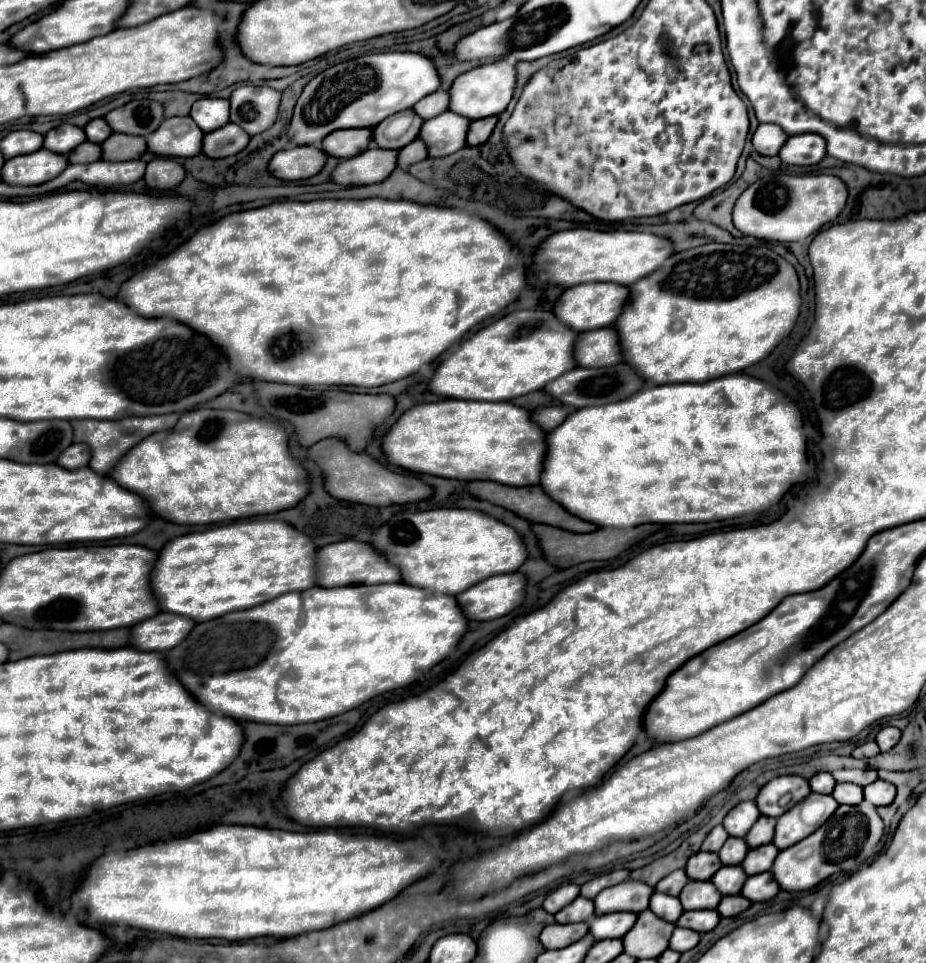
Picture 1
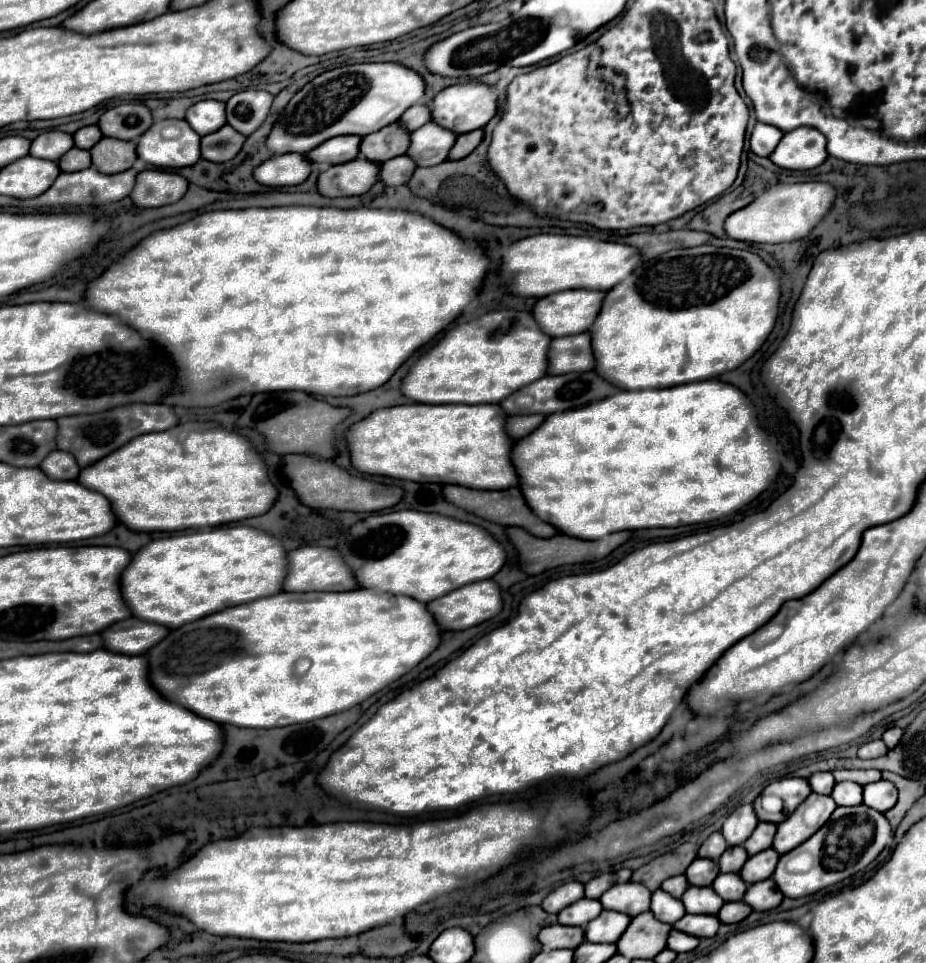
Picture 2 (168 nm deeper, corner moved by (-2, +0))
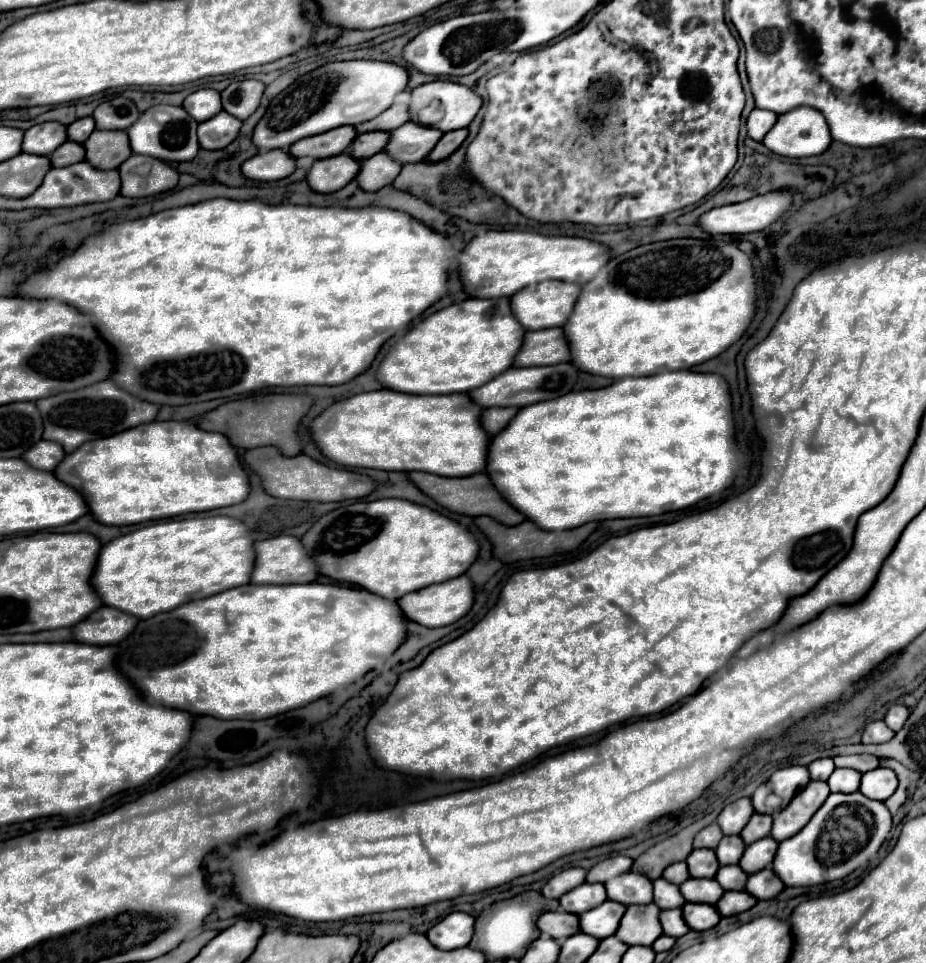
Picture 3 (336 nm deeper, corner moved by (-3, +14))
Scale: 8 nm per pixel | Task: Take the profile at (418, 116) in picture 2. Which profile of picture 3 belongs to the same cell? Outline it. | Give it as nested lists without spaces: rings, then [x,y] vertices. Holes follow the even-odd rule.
[[[393,104],[387,112],[383,112],[383,116],[377,116],[375,120],[369,120],[367,124],[357,126],[357,132],[359,134],[365,130],[387,130],[387,132],[391,132],[409,120],[411,120],[409,104]]]

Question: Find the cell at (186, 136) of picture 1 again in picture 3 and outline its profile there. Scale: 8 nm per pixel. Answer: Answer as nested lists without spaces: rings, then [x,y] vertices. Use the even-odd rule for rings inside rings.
[[[151,106],[145,110],[139,120],[127,130],[131,150],[135,154],[153,156],[165,162],[185,162],[193,160],[199,150],[197,142],[197,122],[181,106]]]

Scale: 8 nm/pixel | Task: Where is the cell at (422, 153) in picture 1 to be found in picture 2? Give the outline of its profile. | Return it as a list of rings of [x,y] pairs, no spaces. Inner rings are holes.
[[[398,156],[392,158],[390,162],[382,162],[380,170],[378,170],[378,178],[386,184],[386,186],[402,186],[410,180],[410,174],[414,172],[416,164],[412,162],[412,158],[408,156]]]

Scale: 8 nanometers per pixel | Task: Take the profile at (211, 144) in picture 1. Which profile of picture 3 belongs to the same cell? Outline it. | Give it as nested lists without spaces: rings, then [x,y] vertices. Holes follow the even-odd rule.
[[[219,112],[211,120],[205,120],[199,124],[199,128],[197,128],[199,144],[205,150],[223,150],[237,138],[241,126],[243,126],[243,122],[239,118],[235,118],[227,112]]]

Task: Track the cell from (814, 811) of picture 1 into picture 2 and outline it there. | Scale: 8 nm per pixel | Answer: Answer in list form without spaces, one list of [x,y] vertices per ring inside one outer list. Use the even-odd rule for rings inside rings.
[[[812,792],[806,800],[784,820],[778,824],[772,848],[778,854],[786,854],[806,842],[818,826],[823,826],[836,804],[830,795],[820,795]]]

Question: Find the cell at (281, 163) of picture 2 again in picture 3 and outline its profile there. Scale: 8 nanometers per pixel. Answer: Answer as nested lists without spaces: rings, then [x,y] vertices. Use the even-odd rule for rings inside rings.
[[[285,150],[259,152],[257,156],[249,158],[241,166],[247,178],[261,180],[261,182],[273,182],[273,180],[287,178],[295,172],[295,168],[297,168],[297,160]]]

